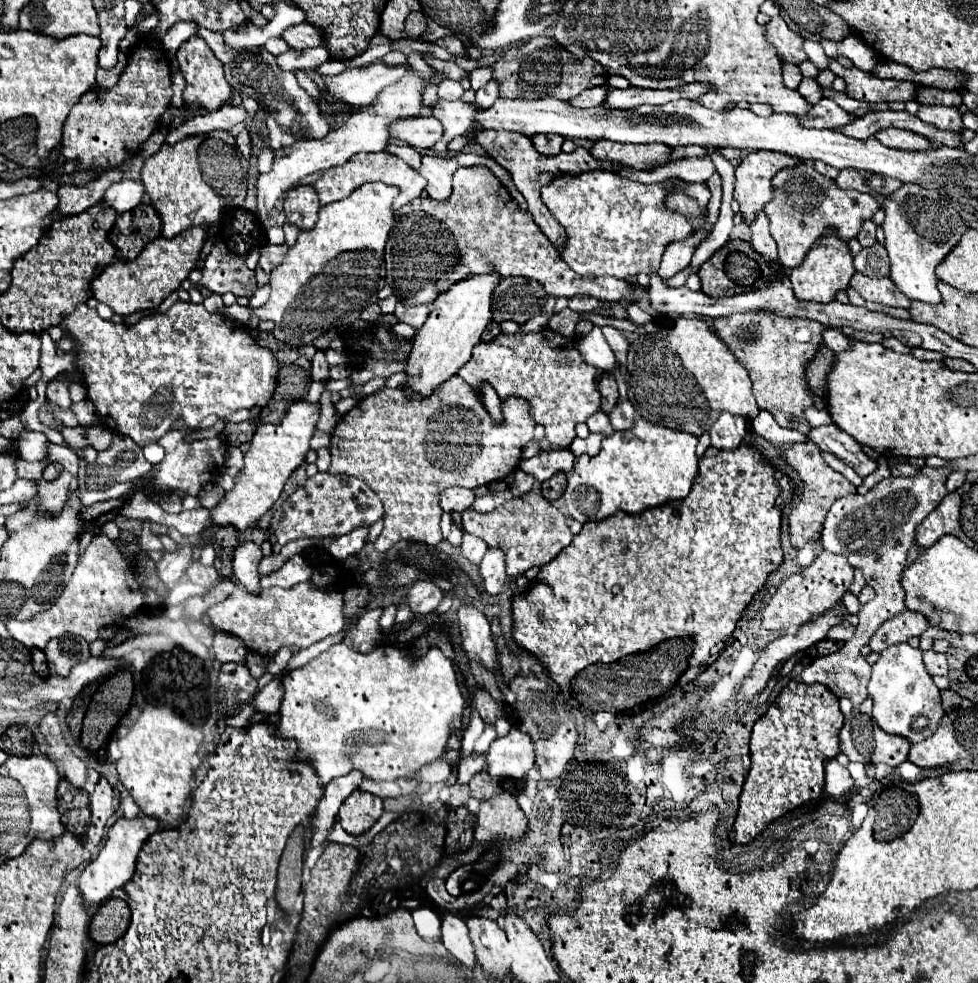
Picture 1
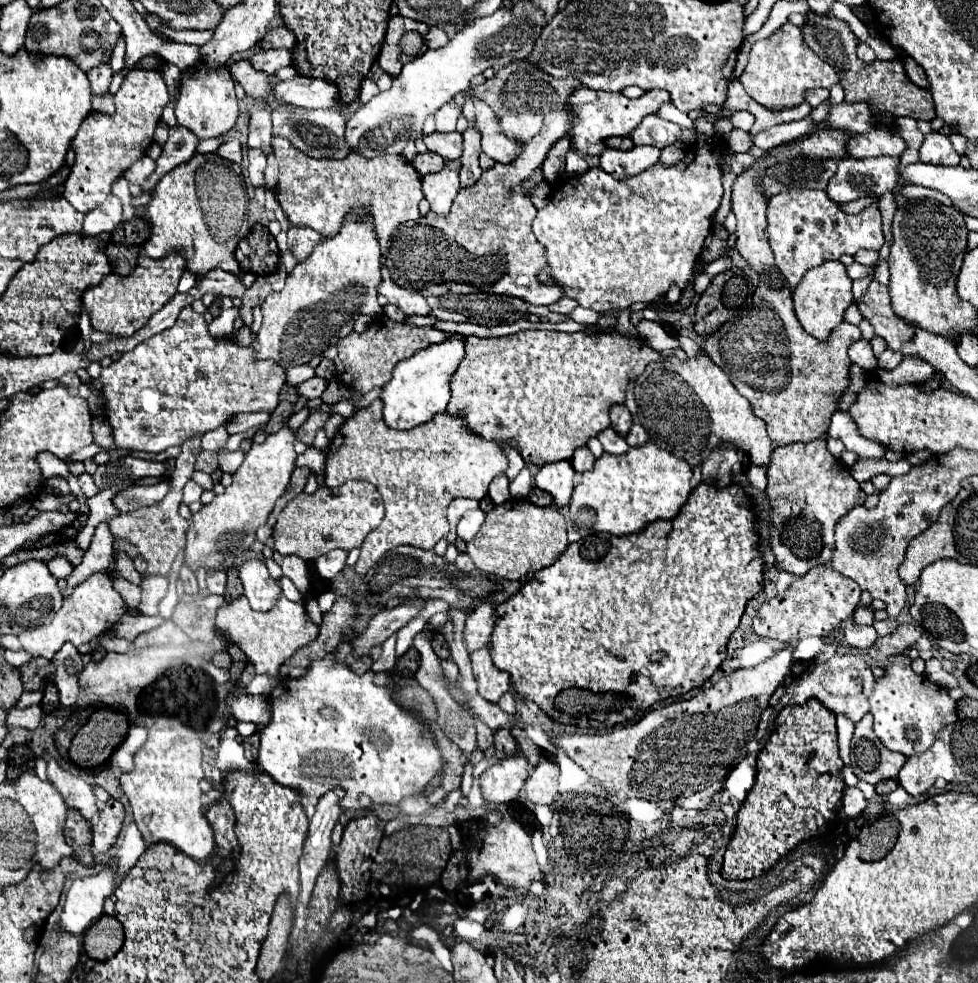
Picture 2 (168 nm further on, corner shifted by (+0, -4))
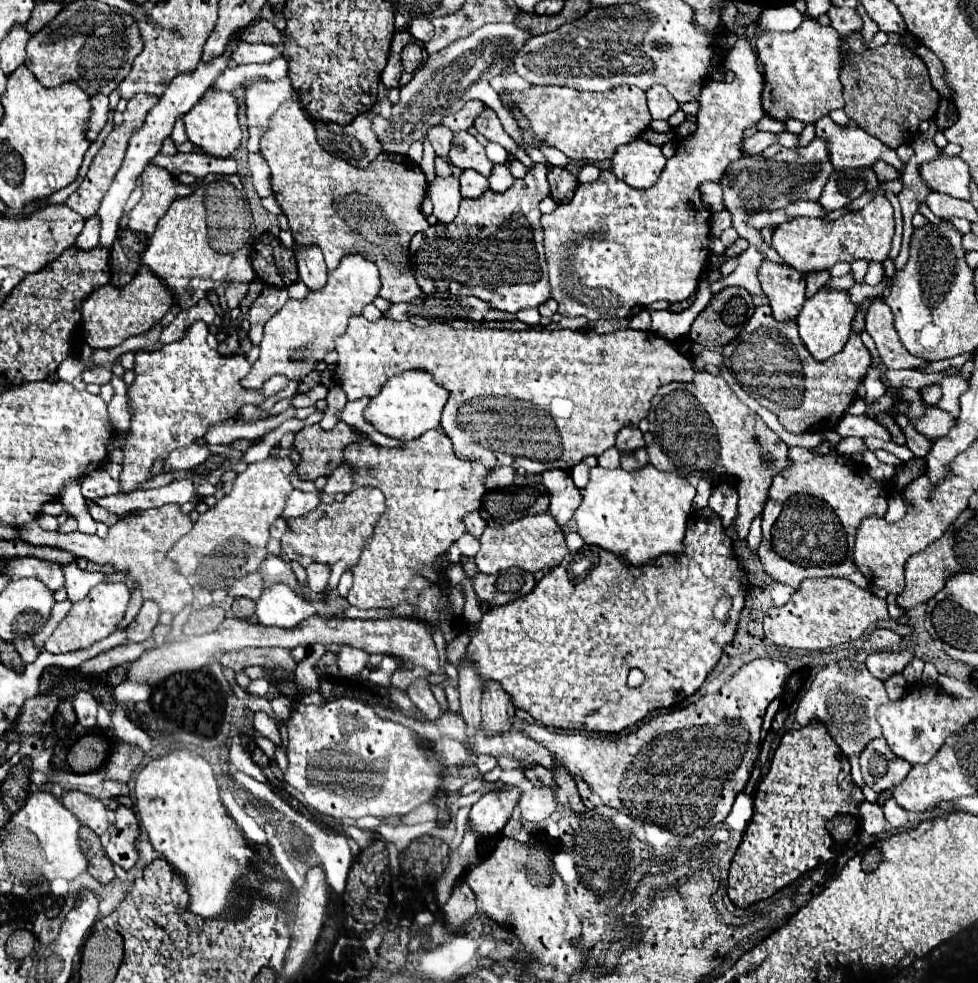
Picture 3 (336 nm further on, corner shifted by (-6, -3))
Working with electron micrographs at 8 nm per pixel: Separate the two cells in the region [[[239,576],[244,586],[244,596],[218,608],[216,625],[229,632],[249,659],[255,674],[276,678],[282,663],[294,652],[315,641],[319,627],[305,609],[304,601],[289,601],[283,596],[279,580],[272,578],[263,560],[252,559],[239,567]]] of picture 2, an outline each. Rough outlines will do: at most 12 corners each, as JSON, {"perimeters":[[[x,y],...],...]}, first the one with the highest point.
{"perimeters":[[[263,560],[239,567],[254,611],[273,610],[283,596]],[[245,596],[218,608],[255,674],[282,663],[315,641],[304,601],[281,596],[254,611]]]}

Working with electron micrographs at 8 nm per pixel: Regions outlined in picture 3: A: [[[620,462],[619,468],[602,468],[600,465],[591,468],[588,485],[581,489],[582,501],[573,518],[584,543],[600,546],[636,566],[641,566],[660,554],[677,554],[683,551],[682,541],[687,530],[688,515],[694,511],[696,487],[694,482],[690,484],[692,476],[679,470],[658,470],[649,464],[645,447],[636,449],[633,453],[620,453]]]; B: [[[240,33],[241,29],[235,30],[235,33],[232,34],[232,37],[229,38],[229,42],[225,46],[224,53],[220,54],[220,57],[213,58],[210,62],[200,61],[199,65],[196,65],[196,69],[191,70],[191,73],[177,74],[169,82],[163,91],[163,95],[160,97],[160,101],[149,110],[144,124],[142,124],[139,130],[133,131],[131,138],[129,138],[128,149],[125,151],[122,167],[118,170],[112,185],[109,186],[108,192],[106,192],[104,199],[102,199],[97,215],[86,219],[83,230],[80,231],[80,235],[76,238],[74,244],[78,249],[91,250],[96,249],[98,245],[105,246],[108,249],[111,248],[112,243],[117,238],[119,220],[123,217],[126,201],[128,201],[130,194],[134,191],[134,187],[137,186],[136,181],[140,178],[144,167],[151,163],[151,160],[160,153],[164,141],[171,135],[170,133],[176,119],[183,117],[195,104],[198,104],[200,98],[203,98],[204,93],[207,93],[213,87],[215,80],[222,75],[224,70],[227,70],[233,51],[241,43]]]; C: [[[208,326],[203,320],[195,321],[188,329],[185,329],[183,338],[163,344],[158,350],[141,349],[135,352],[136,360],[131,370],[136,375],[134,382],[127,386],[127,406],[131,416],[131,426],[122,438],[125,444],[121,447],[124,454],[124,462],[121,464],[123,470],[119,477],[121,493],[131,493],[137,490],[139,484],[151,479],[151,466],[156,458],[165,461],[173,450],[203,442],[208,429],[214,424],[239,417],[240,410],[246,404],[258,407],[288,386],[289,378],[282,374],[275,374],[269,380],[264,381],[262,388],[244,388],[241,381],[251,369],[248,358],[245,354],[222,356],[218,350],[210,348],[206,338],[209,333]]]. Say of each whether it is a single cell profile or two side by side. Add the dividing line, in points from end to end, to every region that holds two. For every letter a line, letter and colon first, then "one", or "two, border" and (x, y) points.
A: two, border (649, 464), (631, 470), (620, 467)
B: two, border (96, 216), (100, 219), (99, 244)
C: one

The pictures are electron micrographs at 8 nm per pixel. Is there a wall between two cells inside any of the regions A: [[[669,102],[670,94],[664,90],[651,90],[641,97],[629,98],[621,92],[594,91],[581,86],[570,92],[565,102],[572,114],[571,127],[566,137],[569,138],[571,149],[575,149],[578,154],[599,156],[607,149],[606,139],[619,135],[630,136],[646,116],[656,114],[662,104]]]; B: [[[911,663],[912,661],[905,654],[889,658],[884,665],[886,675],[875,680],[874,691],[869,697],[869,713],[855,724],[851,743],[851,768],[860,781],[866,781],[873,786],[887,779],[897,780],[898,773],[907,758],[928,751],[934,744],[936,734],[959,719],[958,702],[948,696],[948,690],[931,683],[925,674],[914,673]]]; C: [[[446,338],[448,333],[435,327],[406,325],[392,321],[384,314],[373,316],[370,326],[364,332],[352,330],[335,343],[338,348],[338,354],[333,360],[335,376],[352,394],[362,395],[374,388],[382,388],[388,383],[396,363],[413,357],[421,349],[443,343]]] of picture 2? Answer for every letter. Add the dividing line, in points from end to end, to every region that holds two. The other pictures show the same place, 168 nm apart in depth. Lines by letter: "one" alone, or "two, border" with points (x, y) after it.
A: one
B: two, border (869, 713), (872, 716), (872, 727), (875, 736), (887, 749), (907, 757)
C: one

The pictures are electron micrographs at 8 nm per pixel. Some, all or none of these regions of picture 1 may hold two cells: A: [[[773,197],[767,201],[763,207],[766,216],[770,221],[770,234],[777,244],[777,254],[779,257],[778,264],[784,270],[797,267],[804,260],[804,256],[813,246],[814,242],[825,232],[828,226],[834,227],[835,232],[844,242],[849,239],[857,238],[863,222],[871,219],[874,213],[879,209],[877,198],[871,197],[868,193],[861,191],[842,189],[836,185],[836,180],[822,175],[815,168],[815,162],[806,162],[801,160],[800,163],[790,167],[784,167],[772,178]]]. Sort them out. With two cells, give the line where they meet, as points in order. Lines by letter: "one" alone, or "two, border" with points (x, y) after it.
A: one

